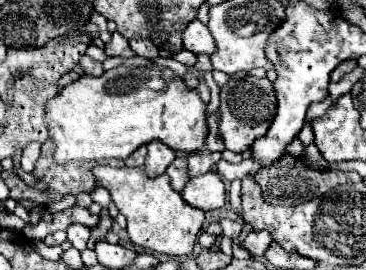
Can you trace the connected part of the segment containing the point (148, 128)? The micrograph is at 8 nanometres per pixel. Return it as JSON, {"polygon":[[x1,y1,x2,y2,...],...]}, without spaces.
{"polygon":[[115,67,105,71,101,77,81,77,67,85,57,97,47,101,47,123,49,135,55,143,55,159,65,161,103,161,103,159,127,159,141,145,159,139,173,151,197,151,203,147,207,137,207,103,199,93,181,77,167,77,157,67]]}

